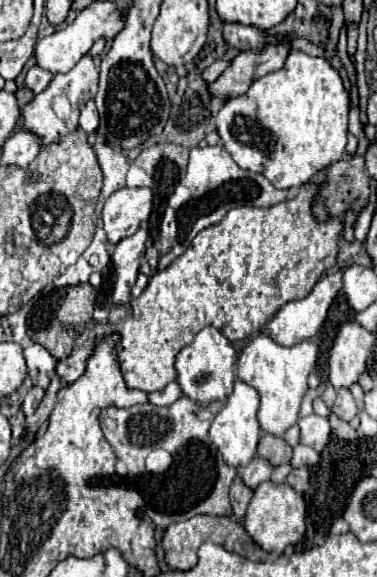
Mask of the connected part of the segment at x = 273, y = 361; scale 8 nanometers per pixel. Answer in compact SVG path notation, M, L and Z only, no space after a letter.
M268 334L254 336L238 356L238 378L254 386L260 394L258 422L264 432L282 436L290 426L296 424L300 404L308 392L308 376L314 370L318 360L318 342L302 340L294 346L280 346Z

